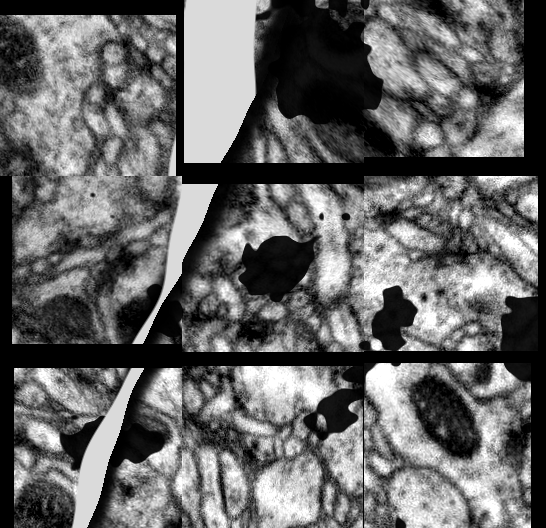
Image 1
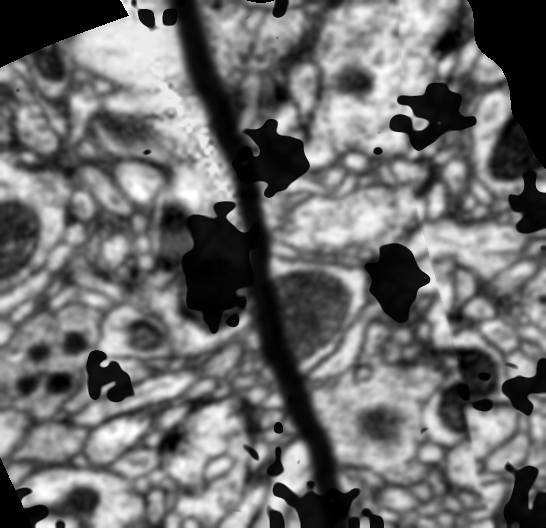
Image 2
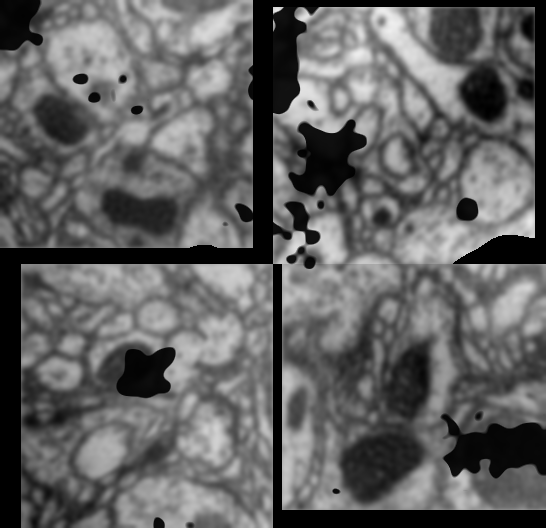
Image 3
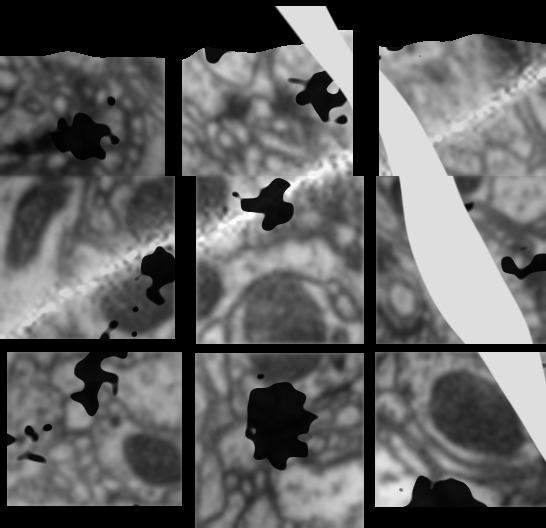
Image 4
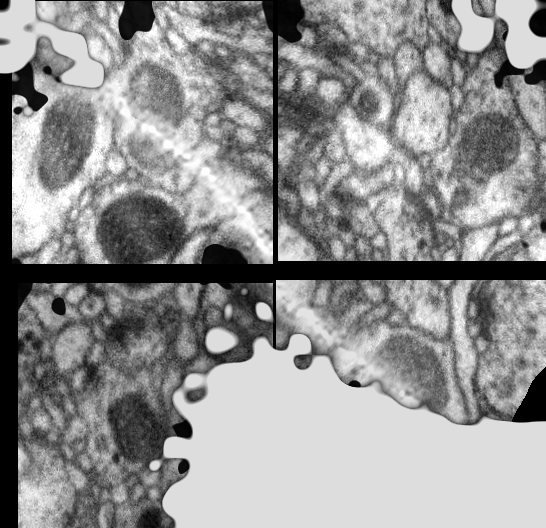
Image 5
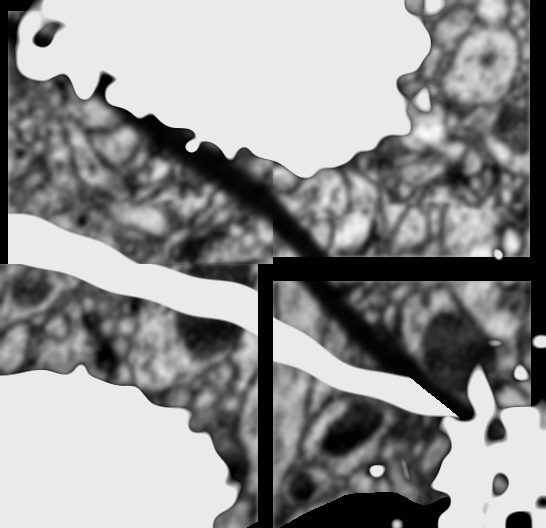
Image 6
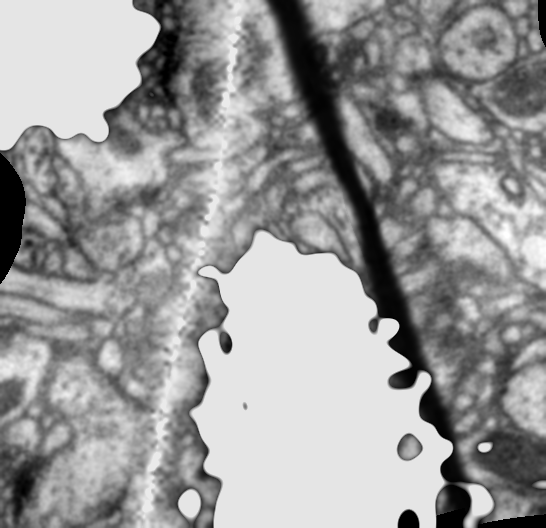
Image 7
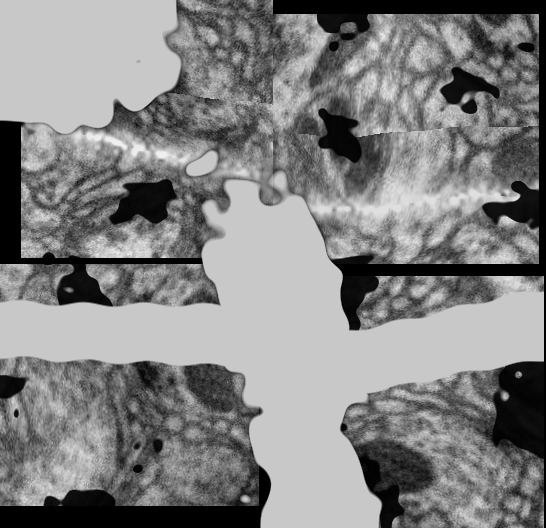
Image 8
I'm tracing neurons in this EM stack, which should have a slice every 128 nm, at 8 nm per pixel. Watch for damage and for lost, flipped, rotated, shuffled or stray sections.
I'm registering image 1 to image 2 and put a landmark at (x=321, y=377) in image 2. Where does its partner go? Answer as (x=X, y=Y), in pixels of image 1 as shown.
(x=284, y=153)

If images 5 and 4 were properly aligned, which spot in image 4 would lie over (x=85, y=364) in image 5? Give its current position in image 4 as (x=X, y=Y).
(x=109, y=406)

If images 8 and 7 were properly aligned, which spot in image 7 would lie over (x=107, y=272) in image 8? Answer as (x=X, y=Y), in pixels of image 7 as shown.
(x=147, y=336)

